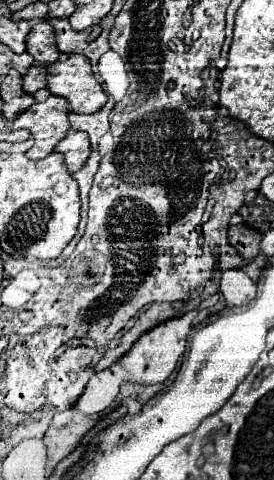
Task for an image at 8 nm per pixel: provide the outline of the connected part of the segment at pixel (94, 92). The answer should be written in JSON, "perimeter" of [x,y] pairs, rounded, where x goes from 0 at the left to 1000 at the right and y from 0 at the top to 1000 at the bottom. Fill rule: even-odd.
{"perimeter":[[[226,115],[219,127],[175,135],[168,169],[175,190],[234,202],[270,235],[358,231],[394,206],[307,115]]]}

